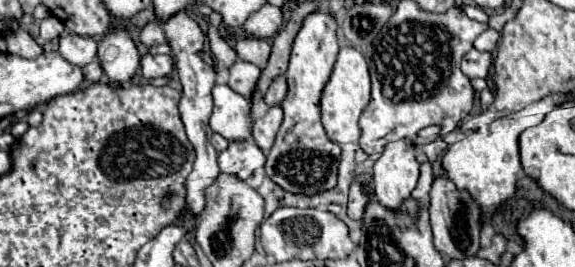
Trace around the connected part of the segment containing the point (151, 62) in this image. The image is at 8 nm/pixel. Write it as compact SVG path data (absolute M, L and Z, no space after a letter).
M145 55L141 57L142 74L151 77L169 77L175 69L173 57L171 55Z

